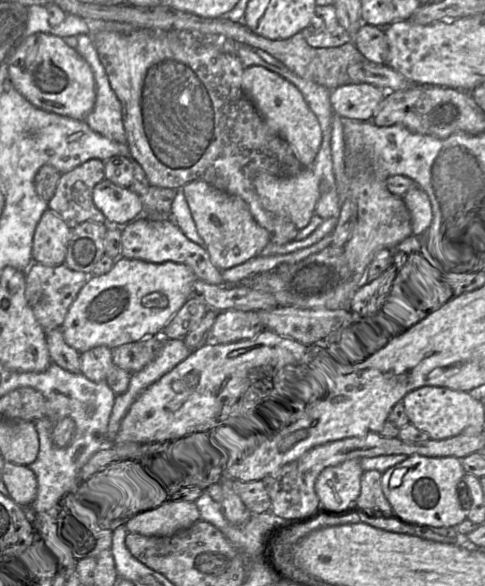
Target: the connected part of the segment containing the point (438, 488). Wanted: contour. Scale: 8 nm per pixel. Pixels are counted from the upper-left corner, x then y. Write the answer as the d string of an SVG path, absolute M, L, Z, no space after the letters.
M413 454L381 473L381 488L390 508L410 524L454 527L465 520L469 513L462 509L457 497L457 486L464 473L461 461L456 457Z

